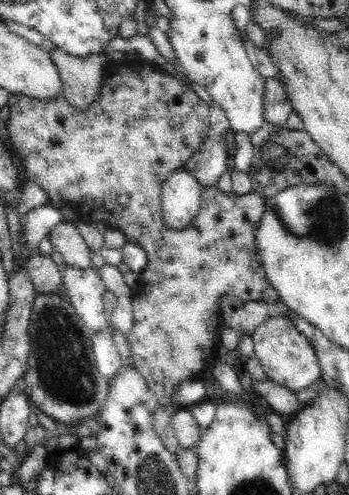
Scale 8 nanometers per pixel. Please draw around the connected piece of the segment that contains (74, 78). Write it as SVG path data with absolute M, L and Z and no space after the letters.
M59 48L49 54L55 60L61 79L64 79L63 96L79 110L88 108L93 99L98 98L104 71L110 66L106 54L75 57Z

